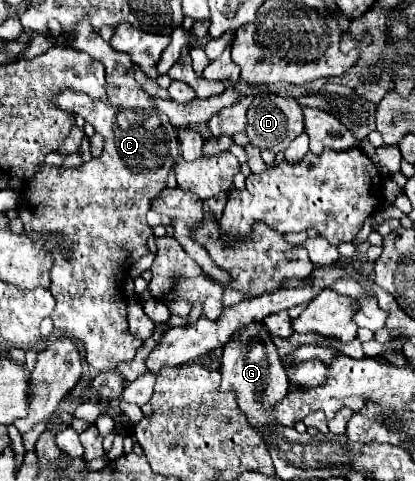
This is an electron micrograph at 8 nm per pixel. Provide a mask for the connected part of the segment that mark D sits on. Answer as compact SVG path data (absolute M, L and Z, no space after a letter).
M262 93L250 105L246 131L252 145L284 151L290 141L304 131L302 107L296 99Z

